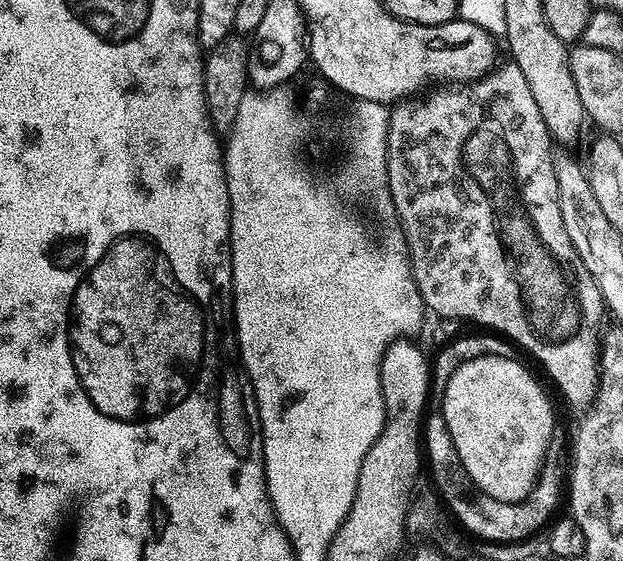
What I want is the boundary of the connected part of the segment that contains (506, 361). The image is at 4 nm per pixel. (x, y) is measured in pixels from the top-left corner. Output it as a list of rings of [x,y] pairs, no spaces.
[[[485,354],[476,360],[468,360],[468,364],[460,364],[460,368],[452,372],[452,380],[448,380],[440,399],[442,422],[450,433],[453,453],[460,456],[460,464],[464,464],[478,489],[501,502],[519,502],[530,495],[538,483],[538,475],[542,473],[550,438],[556,433],[554,410],[541,384],[516,358]]]

